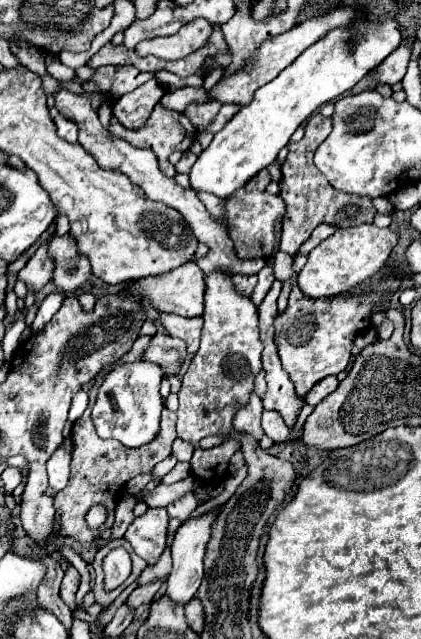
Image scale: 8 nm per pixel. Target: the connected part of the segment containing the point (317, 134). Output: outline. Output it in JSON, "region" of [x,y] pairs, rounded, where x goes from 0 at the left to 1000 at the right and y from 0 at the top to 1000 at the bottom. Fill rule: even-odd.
{"region":[[[748,178],[734,185],[729,197],[724,197],[724,213],[715,222],[686,222],[682,225],[682,250],[672,257],[672,297],[663,300],[667,310],[677,313],[682,332],[672,341],[672,363],[667,363],[667,382],[663,391],[701,401],[715,388],[720,379],[734,376],[739,363],[748,360],[748,354],[758,354],[762,347],[777,347],[800,357],[831,357],[850,354],[862,347],[886,347],[891,338],[891,326],[881,319],[881,313],[872,307],[848,307],[848,304],[819,304],[819,300],[800,300],[777,282],[772,275],[753,266],[753,260],[743,257],[743,241],[753,235],[753,228],[786,210],[786,185],[772,185],[762,178]],[[829,319],[853,322],[853,335],[843,341],[829,341],[810,333],[810,329]]]}

